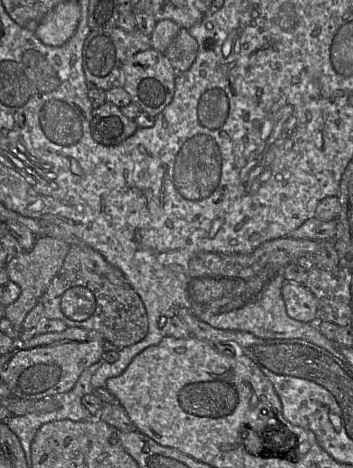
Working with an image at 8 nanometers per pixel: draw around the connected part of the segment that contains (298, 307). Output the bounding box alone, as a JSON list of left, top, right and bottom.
[282,281,318,324]

